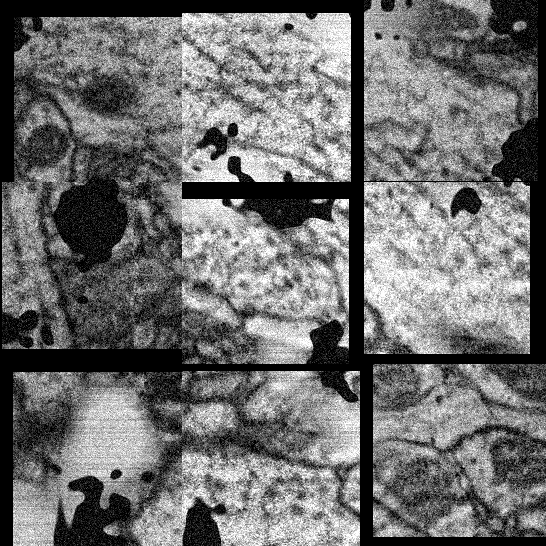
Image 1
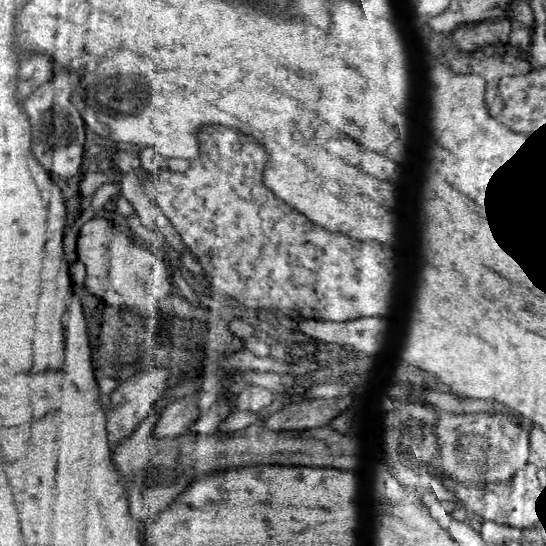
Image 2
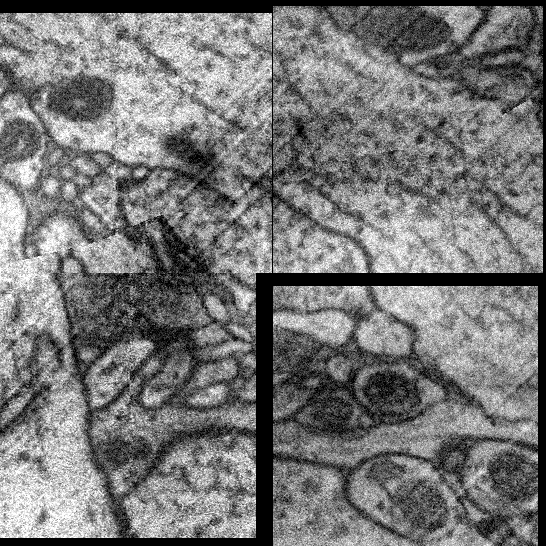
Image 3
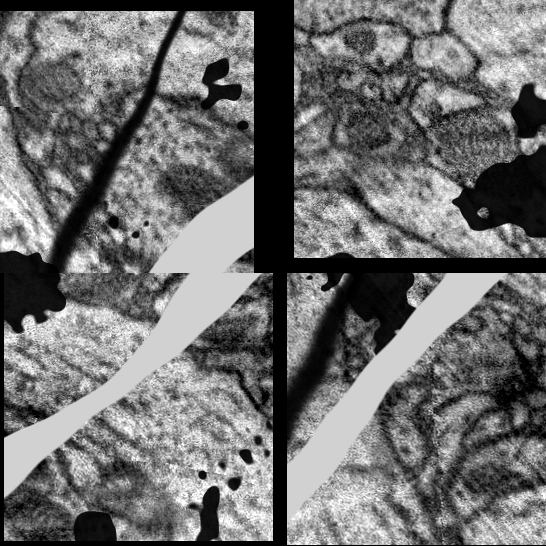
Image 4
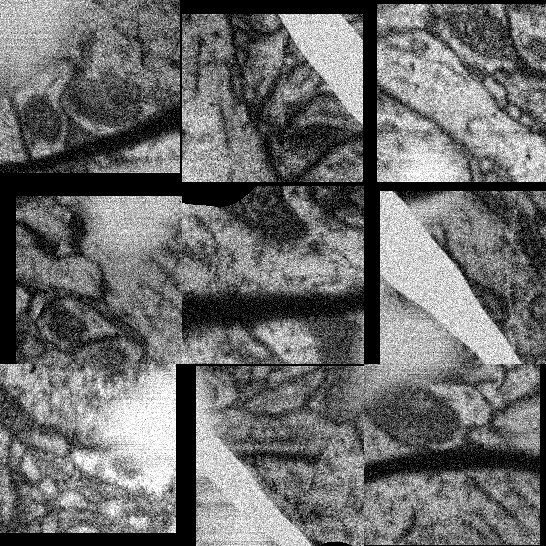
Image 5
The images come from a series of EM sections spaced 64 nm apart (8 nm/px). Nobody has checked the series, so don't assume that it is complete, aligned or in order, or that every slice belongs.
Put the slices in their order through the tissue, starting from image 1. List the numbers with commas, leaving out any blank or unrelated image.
1, 3, 2, 5, 4

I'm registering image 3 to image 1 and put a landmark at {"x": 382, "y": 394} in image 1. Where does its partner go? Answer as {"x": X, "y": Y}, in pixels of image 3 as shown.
{"x": 380, "y": 411}

